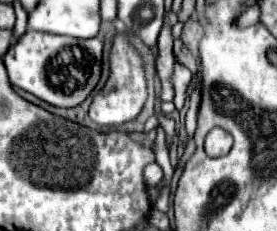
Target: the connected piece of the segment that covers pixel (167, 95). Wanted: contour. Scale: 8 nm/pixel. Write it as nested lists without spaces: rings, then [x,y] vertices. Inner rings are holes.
[[[163,27],[157,41],[158,56],[156,58],[156,69],[162,86],[160,100],[163,102],[172,102],[174,98],[171,76],[174,69],[175,57],[173,54],[174,38],[171,30],[170,27]]]

